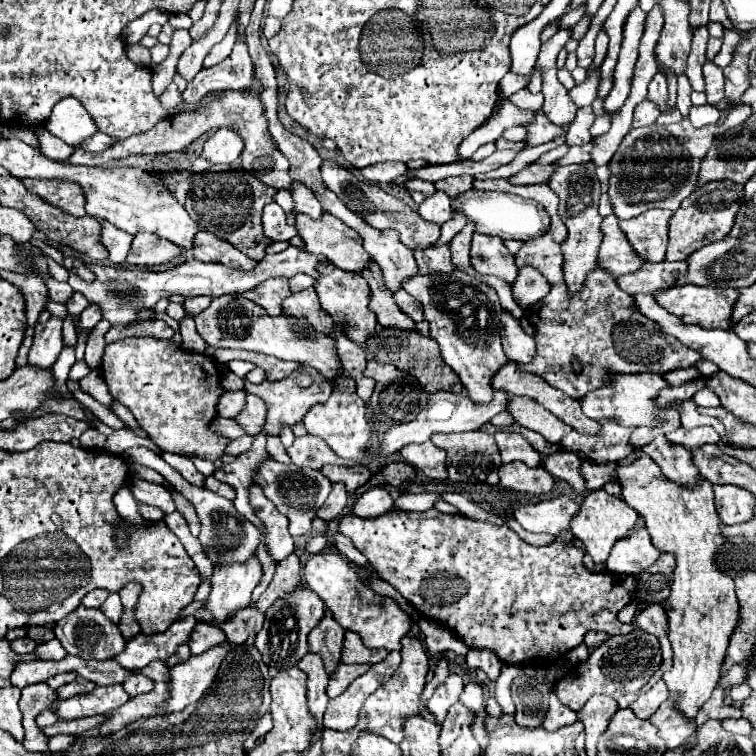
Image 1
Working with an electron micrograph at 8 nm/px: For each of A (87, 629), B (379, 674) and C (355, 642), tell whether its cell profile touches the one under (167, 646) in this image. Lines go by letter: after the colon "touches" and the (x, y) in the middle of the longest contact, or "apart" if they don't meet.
A: touches (121, 651)
B: apart
C: apart

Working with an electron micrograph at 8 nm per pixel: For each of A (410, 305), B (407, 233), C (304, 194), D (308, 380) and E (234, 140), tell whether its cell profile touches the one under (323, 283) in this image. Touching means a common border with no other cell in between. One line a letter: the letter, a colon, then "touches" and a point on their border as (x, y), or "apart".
A: apart
B: apart
C: apart
D: apart
E: apart

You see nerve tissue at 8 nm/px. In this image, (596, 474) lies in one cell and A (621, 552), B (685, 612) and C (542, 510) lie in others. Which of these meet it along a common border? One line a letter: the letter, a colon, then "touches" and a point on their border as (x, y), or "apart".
A: apart
B: touches (617, 474)
C: apart

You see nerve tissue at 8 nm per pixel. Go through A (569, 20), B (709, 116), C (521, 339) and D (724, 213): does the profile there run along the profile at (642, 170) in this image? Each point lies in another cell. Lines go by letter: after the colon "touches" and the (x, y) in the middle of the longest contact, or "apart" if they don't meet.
A: apart
B: touches (702, 126)
C: apart
D: touches (686, 198)

